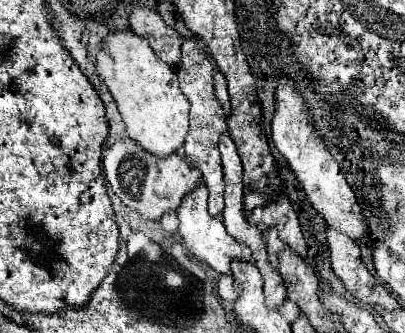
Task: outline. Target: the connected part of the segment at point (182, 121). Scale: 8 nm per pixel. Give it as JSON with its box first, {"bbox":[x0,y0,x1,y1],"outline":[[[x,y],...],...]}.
{"bbox":[97,31,189,157],"outline":[[[111,31],[97,51],[97,73],[113,95],[127,135],[155,157],[175,153],[189,129],[189,101],[177,85],[173,67],[161,61],[143,37],[133,31]]]}

